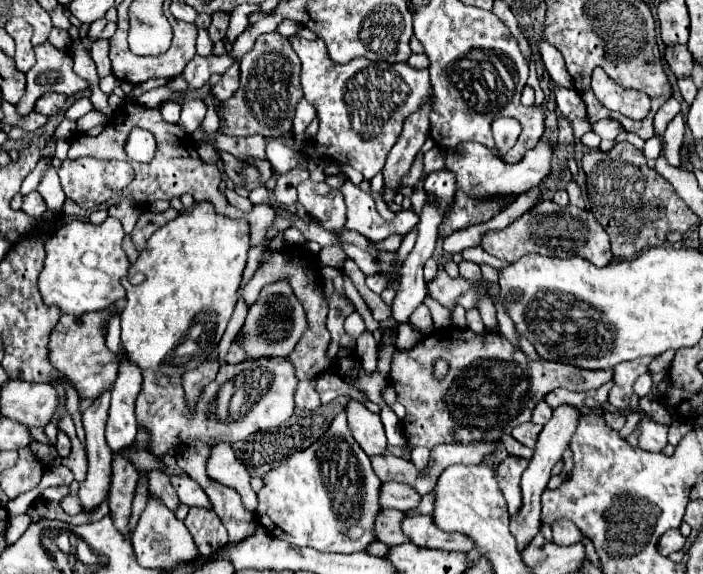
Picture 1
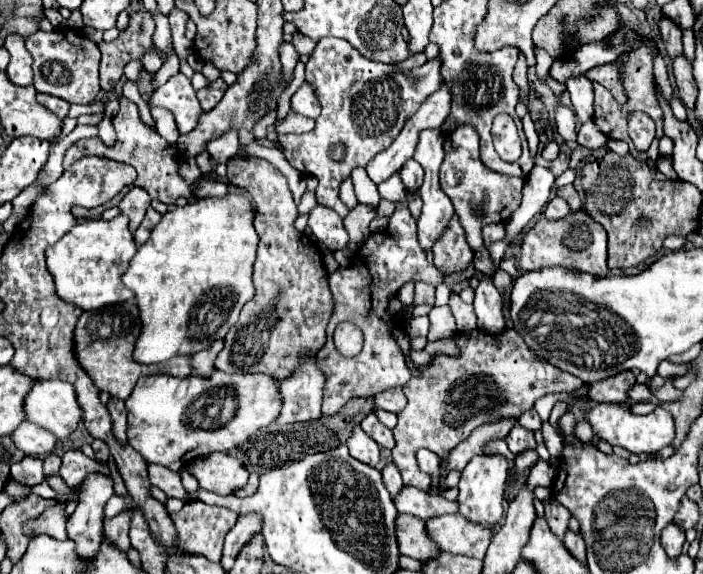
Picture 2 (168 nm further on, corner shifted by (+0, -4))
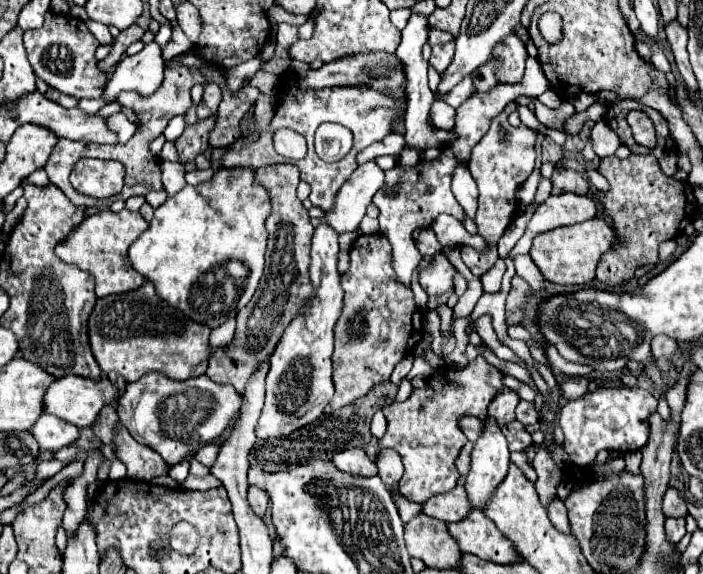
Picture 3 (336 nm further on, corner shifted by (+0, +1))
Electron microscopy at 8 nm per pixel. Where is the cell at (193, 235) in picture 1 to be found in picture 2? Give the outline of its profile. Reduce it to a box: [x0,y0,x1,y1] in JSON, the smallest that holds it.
[122,194,258,364]

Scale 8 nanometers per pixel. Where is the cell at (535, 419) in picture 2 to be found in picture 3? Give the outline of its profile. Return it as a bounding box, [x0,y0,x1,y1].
[516,401,536,425]

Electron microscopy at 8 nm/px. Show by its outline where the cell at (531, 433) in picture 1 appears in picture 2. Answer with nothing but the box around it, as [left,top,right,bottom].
[506,424,536,454]

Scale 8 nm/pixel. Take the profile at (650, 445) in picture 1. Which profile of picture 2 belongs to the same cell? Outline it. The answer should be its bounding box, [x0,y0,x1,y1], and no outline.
[586,404,674,454]

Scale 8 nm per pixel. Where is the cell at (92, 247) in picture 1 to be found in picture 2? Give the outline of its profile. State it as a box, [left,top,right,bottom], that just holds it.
[46,214,136,310]

